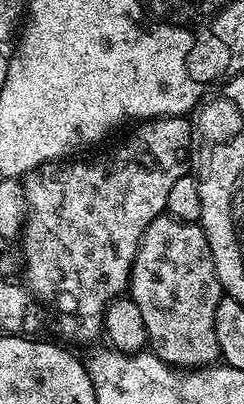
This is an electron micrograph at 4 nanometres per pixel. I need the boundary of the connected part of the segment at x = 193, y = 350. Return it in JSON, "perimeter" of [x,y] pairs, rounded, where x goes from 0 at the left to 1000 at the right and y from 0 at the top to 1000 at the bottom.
{"perimeter":[[[689,530],[635,540],[553,629],[525,720],[586,777],[607,859],[656,891],[738,916],[893,899],[906,869],[898,837],[881,837],[881,757],[898,757],[914,715],[820,552]]]}

